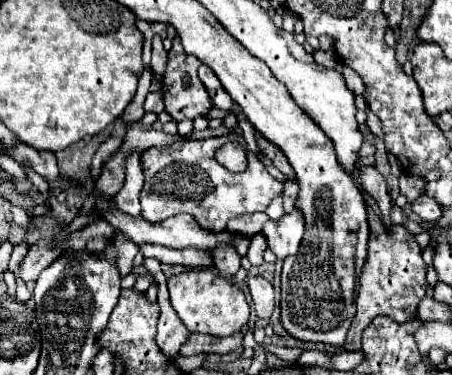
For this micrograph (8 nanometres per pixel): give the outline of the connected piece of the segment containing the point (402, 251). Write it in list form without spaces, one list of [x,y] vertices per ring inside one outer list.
[[[368,207],[368,223],[370,223],[370,241],[368,241],[368,259],[364,271],[360,275],[360,289],[356,297],[356,317],[348,331],[344,349],[358,351],[366,325],[376,315],[394,317],[398,323],[416,317],[418,303],[426,295],[426,265],[422,261],[422,249],[414,241],[414,237],[400,225],[386,227],[380,217]]]

